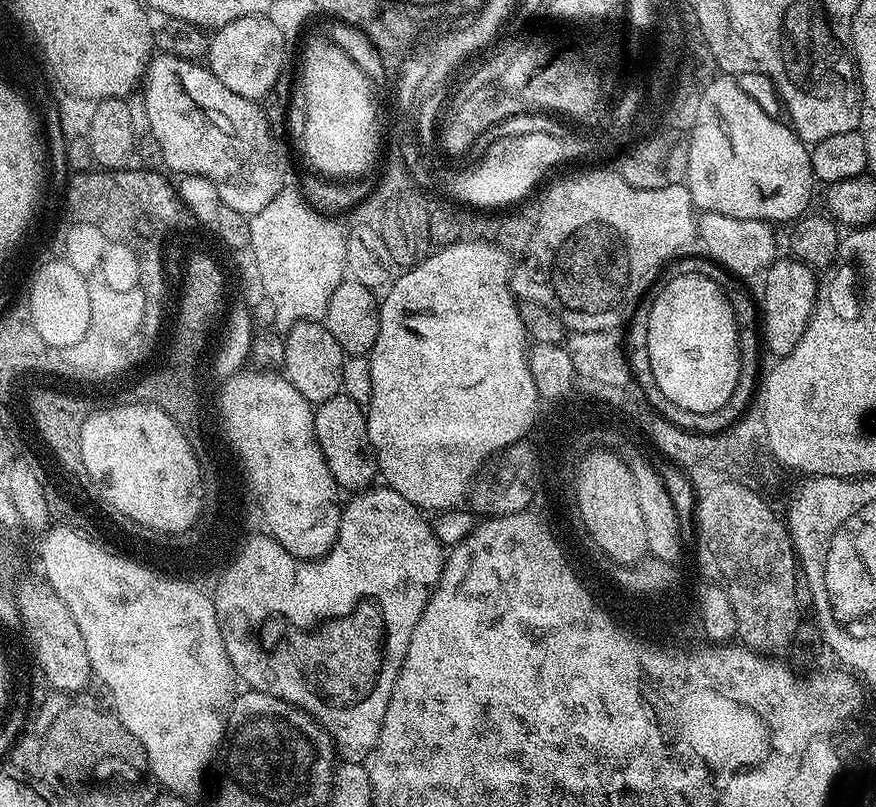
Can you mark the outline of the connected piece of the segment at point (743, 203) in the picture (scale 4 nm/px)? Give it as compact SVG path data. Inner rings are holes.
M723 80L720 84L712 85L710 94L704 96L704 108L699 111L698 126L693 130L693 136L690 138L690 162L688 166L688 175L686 187L692 203L696 205L700 212L713 212L714 214L730 214L730 218L750 218L751 220L762 220L772 222L771 220L788 220L795 222L809 211L808 203L812 200L812 184L814 177L812 175L812 154L809 145L805 144L791 127L783 119L770 116L753 98L742 90L739 84L728 84Z

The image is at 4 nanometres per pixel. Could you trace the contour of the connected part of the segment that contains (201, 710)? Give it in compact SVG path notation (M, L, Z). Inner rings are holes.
M56 527L51 534L43 533L40 541L40 549L43 553L43 561L47 564L49 579L46 582L47 587L66 602L70 614L74 614L74 622L78 622L78 630L82 630L82 638L86 642L86 654L90 654L92 671L97 681L108 687L108 692L112 695L111 707L114 714L130 730L130 734L136 732L137 736L147 745L150 758L148 759L148 768L154 768L156 775L160 776L161 789L165 789L167 784L172 784L177 791L189 791L190 786L194 786L196 776L199 775L200 766L202 766L202 752L204 748L212 748L212 744L218 738L218 726L220 724L220 715L224 712L225 703L228 700L228 692L231 689L231 672L228 669L228 663L224 659L223 647L221 647L220 635L217 632L217 621L212 615L212 608L204 596L199 592L192 591L192 588L184 587L184 584L168 583L168 580L157 579L150 572L145 572L132 564L114 561L113 556L104 555L99 548L93 548L85 540L80 540L78 536L73 536L71 532L65 532L60 527Z

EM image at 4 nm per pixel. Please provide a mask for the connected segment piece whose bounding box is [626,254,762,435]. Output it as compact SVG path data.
M684 254L673 260L667 265L666 272L669 277L680 276L683 272L696 272L700 276L710 278L714 282L718 282L718 286L724 289L728 295L730 306L734 310L734 318L736 319L736 331L740 334L740 377L738 378L738 386L734 386L734 394L730 394L730 402L726 402L726 406L721 406L716 412L710 414L694 414L690 410L682 410L682 406L674 406L674 402L670 402L666 398L666 394L662 394L662 390L658 390L658 382L654 382L654 370L650 370L648 365L648 310L649 305L641 302L637 304L636 311L632 314L632 319L626 325L626 344L628 349L628 361L632 367L632 376L640 383L642 390L645 392L646 398L661 415L673 423L675 426L685 428L686 431L698 432L702 435L714 435L716 433L725 432L732 427L740 417L749 411L748 403L754 400L754 393L758 388L758 377L761 375L760 368L760 352L762 353L762 332L758 327L758 304L752 301L752 296L743 288L741 281L737 277L731 275L722 267L721 264L714 260L708 259L707 255L692 256L693 254Z

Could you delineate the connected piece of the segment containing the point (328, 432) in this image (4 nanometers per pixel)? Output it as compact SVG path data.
M341 394L315 405L314 411L314 434L336 483L348 494L359 494L372 488L378 480L376 451L372 448L368 418L362 405Z

